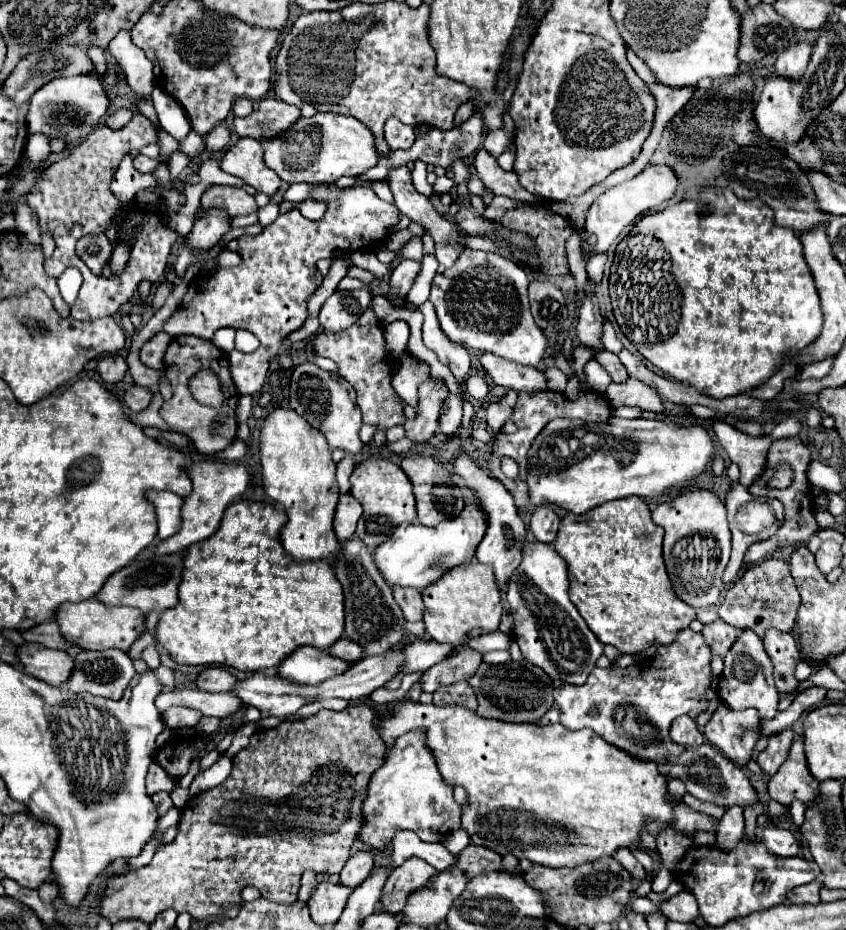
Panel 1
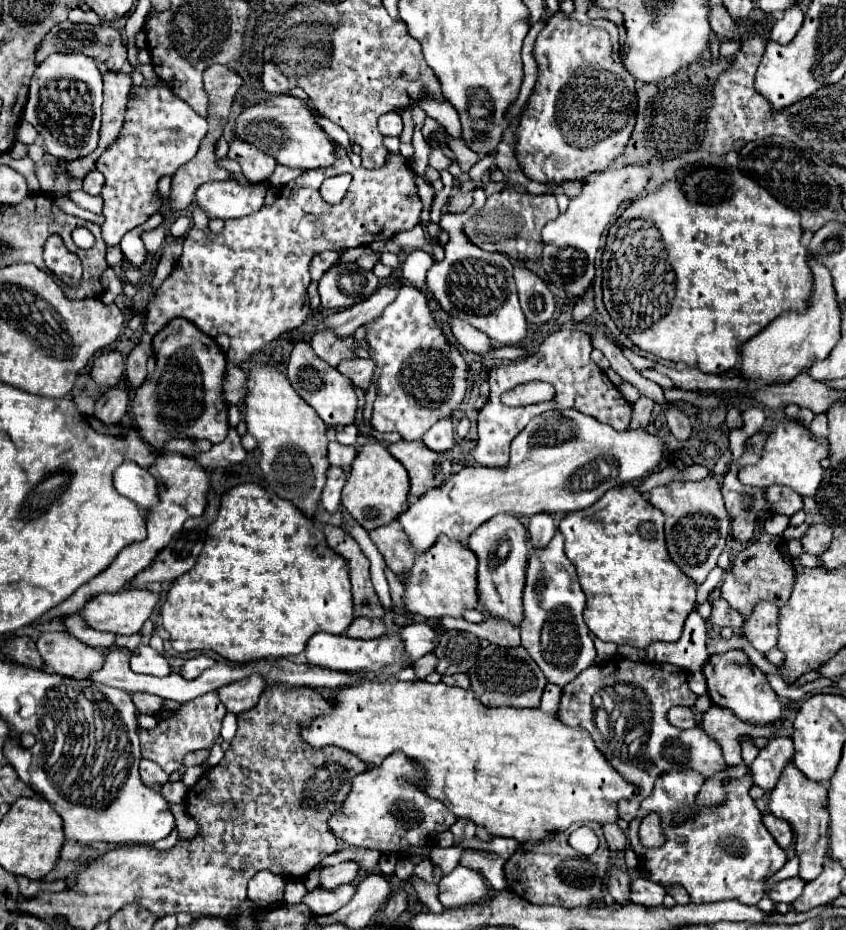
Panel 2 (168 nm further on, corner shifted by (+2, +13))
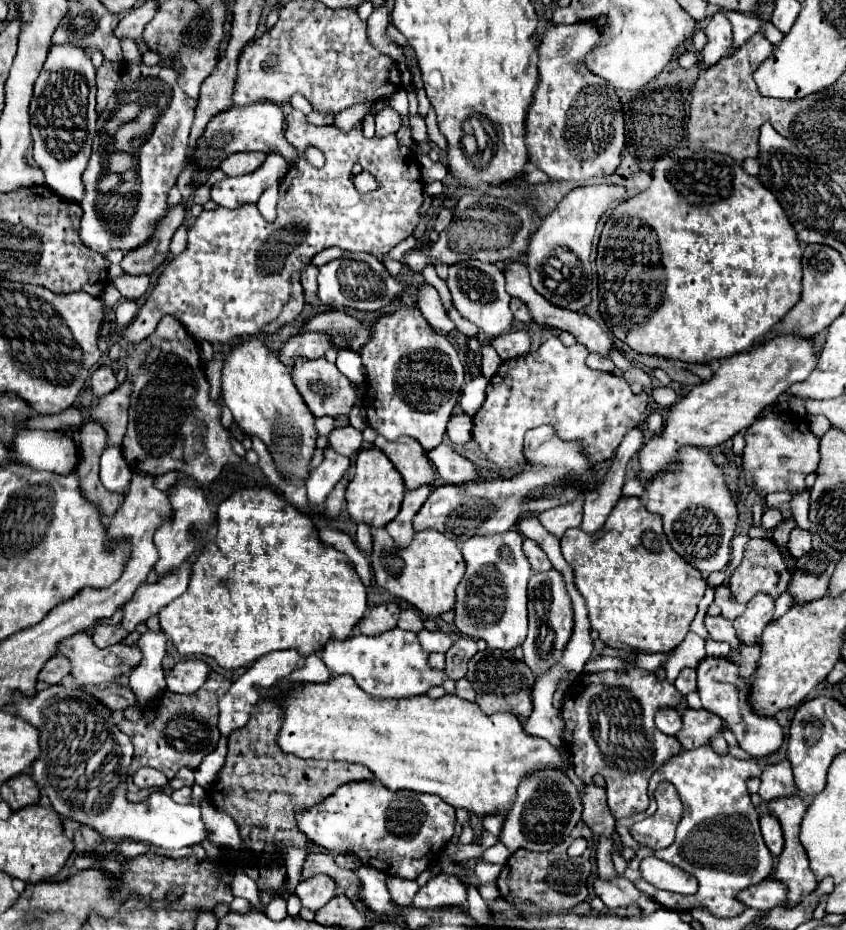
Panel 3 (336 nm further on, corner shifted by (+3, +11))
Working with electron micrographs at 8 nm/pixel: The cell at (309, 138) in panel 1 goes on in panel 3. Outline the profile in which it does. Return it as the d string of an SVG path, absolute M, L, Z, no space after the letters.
M258 102L258 104L244 106L244 108L232 106L230 110L220 112L218 116L214 116L214 120L208 122L204 134L198 138L194 152L190 154L192 164L196 166L194 182L202 184L204 174L210 168L218 168L220 162L234 152L252 152L252 150L276 152L278 150L282 156L286 156L288 162L292 162L294 160L294 148L290 148L290 144L286 144L284 126L286 126L286 122L284 122L282 108L272 104L272 102Z

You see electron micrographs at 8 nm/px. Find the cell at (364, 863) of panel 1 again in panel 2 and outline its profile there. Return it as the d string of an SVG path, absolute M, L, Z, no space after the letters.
M341 862L337 866L331 866L331 868L323 868L321 870L321 886L327 888L327 890L333 890L341 884L347 884L347 882L355 882L355 878L359 876L359 866L357 862Z

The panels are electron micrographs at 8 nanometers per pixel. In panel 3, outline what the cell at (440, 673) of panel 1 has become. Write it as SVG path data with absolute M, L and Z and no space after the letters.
M460 638L446 652L446 674L450 680L460 680L466 676L468 660L478 652L476 642L472 638Z

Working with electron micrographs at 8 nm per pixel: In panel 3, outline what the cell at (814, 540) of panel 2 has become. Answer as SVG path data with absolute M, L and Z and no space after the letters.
M794 528L790 532L790 540L788 540L788 552L794 556L794 558L800 558L804 556L806 552L810 552L812 548L812 534L802 530L802 528Z

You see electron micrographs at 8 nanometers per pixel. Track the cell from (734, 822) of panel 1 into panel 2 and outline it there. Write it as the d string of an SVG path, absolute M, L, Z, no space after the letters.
M779 736L779 738L769 740L767 746L763 746L759 750L759 756L749 766L753 784L761 786L763 790L773 790L781 770L785 768L787 762L791 762L791 758L793 758L793 740L791 738Z

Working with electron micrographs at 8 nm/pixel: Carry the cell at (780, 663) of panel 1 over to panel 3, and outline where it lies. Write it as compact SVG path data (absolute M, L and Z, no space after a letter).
M758 592L746 604L744 614L734 620L734 630L736 630L738 638L748 646L760 644L760 634L766 628L766 624L770 622L772 614L774 614L774 600L768 594Z

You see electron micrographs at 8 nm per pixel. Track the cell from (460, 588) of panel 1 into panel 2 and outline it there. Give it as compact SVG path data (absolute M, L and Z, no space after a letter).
M439 538L439 542L435 542L435 546L427 554L415 556L415 566L411 568L403 594L407 610L427 620L435 620L439 616L457 618L467 608L479 608L477 564L477 556L463 542Z

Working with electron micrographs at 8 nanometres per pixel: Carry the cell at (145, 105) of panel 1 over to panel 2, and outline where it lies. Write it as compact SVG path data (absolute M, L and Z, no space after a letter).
M65 20L65 22L61 22L61 24L55 24L49 32L47 32L47 36L41 40L41 44L37 46L37 52L35 52L35 62L37 64L41 64L47 56L51 56L51 54L55 54L55 52L65 52L65 54L69 54L69 52L81 52L81 54L85 54L85 56L91 56L97 64L105 64L109 70L113 70L113 72L125 72L125 74L129 74L131 76L131 72L133 72L133 66L129 64L129 60L127 60L127 50L125 50L125 46L123 46L123 40L121 40L121 34L115 30L115 28L103 28L103 26L99 26L99 28L95 28L95 26L91 26L91 24L73 24L73 22L69 22L69 20Z

